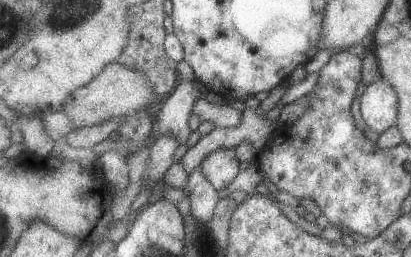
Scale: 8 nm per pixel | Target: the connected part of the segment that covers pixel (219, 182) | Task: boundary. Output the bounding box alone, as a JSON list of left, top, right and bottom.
[200,147,238,191]

